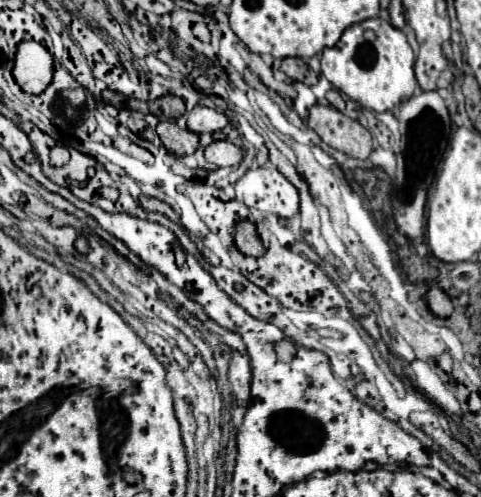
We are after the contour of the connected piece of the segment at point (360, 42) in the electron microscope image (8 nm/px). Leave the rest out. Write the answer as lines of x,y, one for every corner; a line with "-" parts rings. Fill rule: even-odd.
383,17
351,25
333,47
323,49
321,53
321,73
333,83
333,87
377,113
393,111
401,101
415,93
417,79
413,65
415,55
407,43
405,33
-
365,29
373,29
377,33
375,43
367,43
363,39

